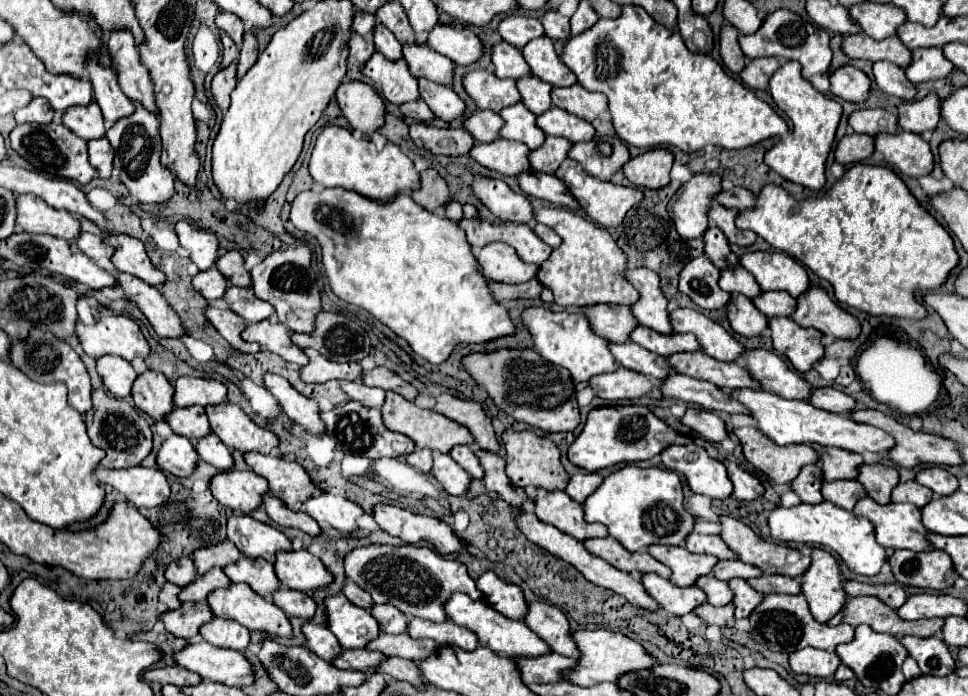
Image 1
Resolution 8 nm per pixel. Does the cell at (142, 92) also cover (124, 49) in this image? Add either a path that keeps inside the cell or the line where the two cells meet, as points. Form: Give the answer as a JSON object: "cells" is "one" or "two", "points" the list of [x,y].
{"cells":"one","points":[[144,81]]}

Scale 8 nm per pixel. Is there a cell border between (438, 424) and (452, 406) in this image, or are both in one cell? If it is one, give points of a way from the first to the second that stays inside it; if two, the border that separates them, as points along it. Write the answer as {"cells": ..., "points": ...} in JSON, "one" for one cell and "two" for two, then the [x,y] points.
{"cells":"two","points":[[433,410],[467,427],[468,431],[474,436],[475,445]]}

